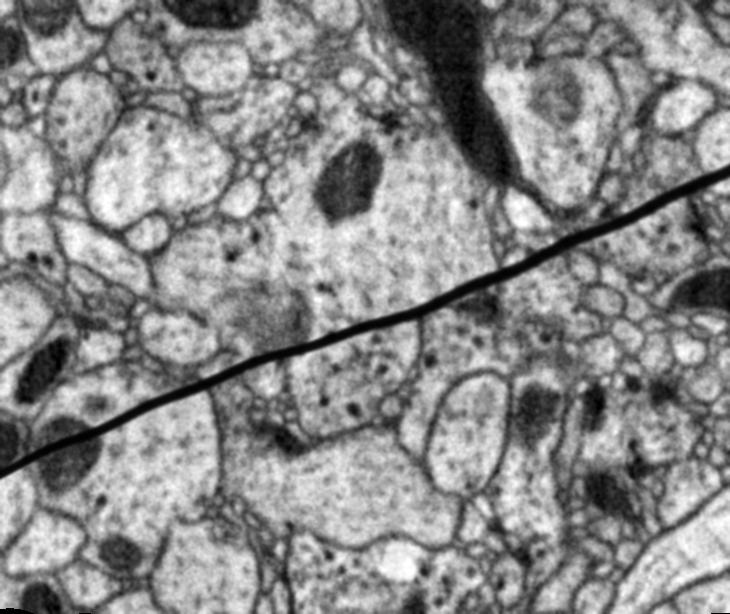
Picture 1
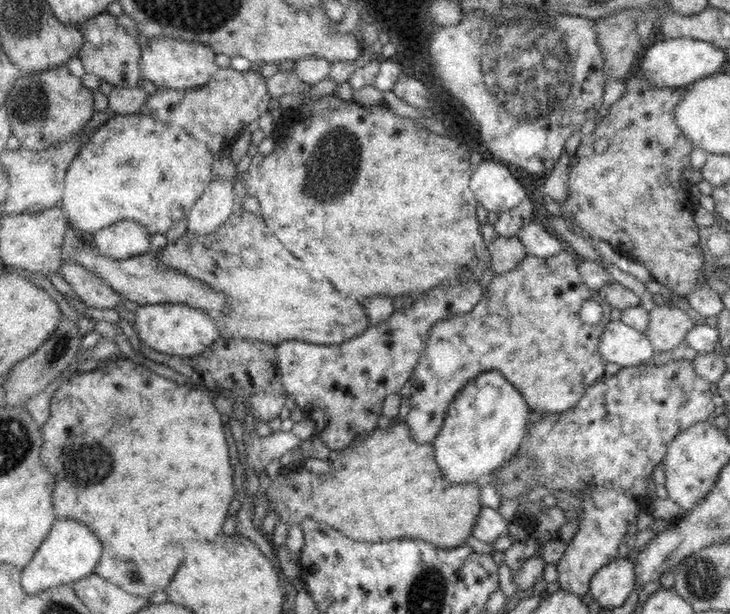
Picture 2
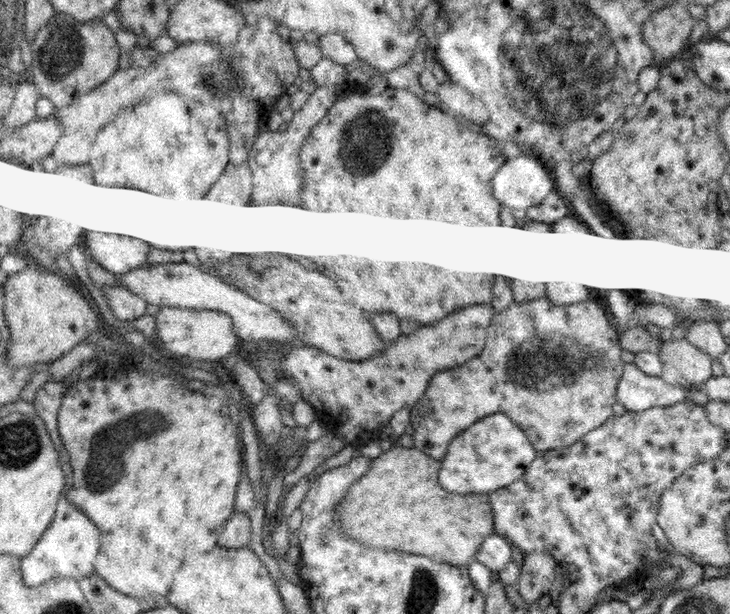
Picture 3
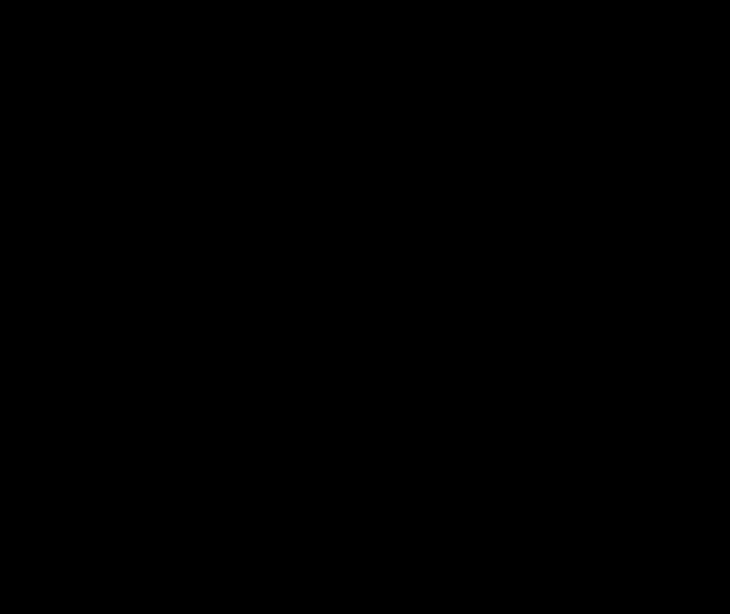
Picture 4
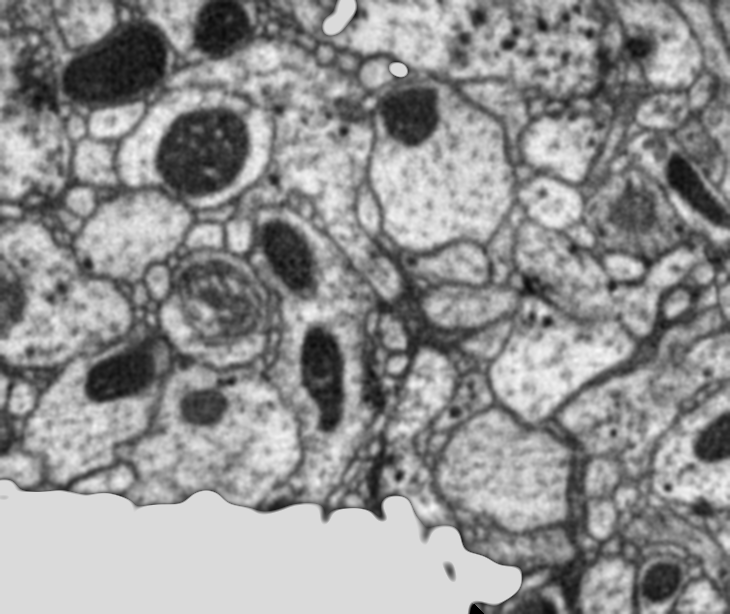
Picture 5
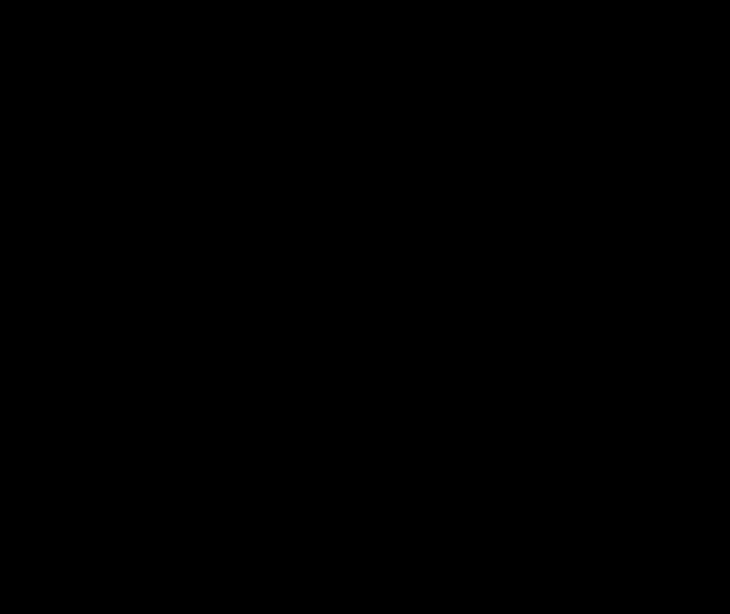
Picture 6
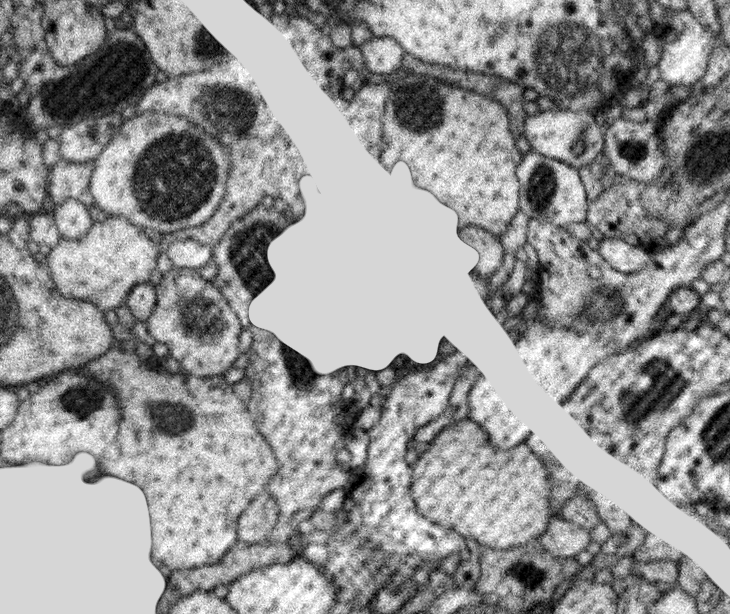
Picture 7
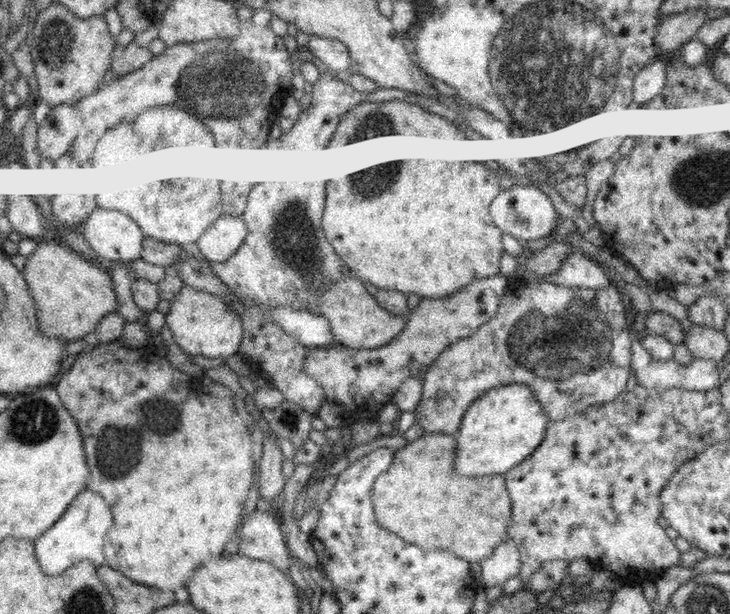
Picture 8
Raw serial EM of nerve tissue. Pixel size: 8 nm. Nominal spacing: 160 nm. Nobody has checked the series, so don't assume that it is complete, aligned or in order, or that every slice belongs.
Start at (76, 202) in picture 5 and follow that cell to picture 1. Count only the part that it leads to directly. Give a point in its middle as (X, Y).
(152, 235)

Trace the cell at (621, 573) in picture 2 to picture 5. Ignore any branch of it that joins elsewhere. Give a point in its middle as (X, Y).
(701, 599)

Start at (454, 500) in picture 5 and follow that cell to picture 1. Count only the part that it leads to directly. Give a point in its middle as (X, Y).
(348, 491)

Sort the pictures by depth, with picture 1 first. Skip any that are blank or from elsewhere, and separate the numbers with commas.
1, 2, 3, 8, 7, 5

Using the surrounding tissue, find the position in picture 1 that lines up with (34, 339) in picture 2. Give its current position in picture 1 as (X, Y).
(48, 330)

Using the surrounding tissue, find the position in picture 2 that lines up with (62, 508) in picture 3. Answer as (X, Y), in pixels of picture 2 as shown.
(67, 501)

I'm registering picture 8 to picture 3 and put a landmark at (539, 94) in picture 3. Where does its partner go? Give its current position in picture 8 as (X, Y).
(535, 101)

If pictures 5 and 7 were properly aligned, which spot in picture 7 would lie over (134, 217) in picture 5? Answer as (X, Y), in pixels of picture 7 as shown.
(117, 233)

